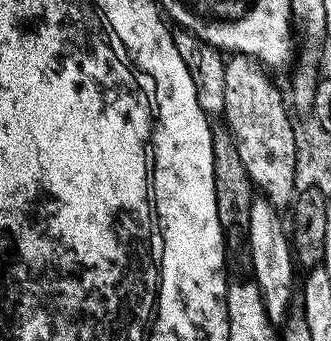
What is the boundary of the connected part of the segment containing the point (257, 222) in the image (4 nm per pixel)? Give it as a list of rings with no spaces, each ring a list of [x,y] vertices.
[[[254,196],[250,205],[251,223],[249,224],[249,255],[248,264],[253,264],[252,280],[256,281],[263,307],[273,323],[284,322],[295,301],[295,285],[293,289],[293,251],[286,226],[281,226],[278,208],[273,206],[266,197]]]

